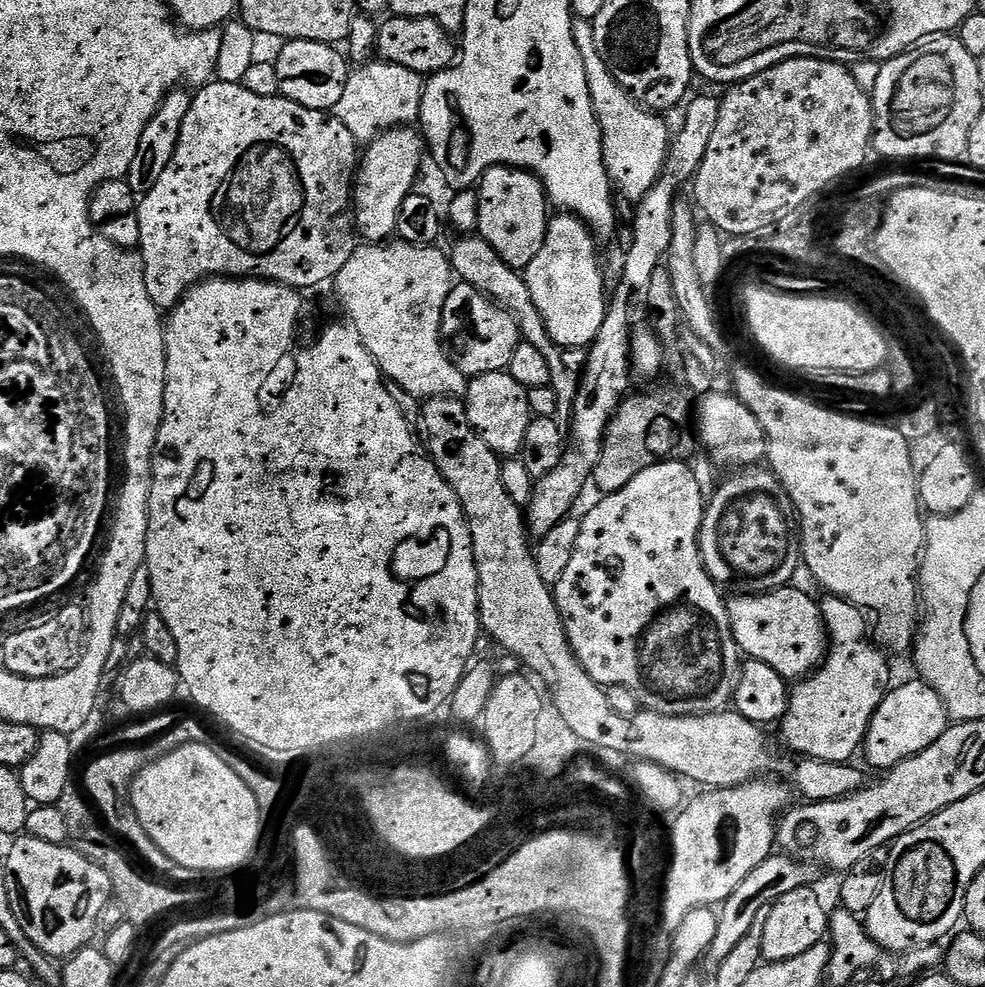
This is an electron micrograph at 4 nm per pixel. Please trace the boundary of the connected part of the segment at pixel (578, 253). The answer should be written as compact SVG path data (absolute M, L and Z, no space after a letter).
M556 214L549 219L548 233L542 242L542 250L538 250L538 255L535 256L534 262L530 262L530 266L523 269L522 275L526 286L530 290L530 298L534 298L534 306L538 306L538 314L542 314L542 322L546 322L546 330L550 334L550 338L555 342L559 348L562 349L587 349L594 342L594 338L598 334L598 330L602 330L602 322L604 316L608 313L608 300L606 299L606 292L604 296L604 272L600 269L600 264L596 261L596 252L592 249L594 243L593 237L590 235L587 224L580 219L579 216L571 214Z

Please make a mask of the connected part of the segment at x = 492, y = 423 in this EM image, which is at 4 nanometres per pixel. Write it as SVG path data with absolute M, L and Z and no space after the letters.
M506 370L474 376L468 382L466 407L470 426L482 438L482 442L486 442L486 446L490 446L490 450L494 450L501 458L519 457L522 450L522 438L526 438L526 430L534 418L528 401L528 389L523 388Z

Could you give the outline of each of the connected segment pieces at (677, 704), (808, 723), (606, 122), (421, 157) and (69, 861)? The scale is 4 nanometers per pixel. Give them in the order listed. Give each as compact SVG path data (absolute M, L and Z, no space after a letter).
M669 458L661 460L654 466L646 466L646 470L642 470L642 474L635 476L632 481L626 482L622 490L599 497L600 501L580 520L580 533L574 542L572 557L566 570L562 570L562 578L558 578L558 582L554 585L554 595L558 614L564 619L566 638L578 662L596 684L628 688L640 701L641 709L657 712L663 716L709 716L715 712L725 711L735 701L740 681L742 653L734 638L725 597L720 597L721 589L704 568L700 557L700 527L704 521L706 492L704 496L704 488L700 485L695 470L676 459Z
M828 594L819 601L820 613L824 619L824 627L828 629L828 654L823 664L815 672L804 677L791 689L788 697L788 709L784 719L779 721L780 736L784 744L795 755L809 760L822 762L849 763L852 755L859 753L864 747L864 739L868 733L870 722L882 706L886 694L893 687L892 668L888 660L872 645L868 637L868 624L865 613L855 604Z
M576 20L572 25L574 38L578 42L578 50L582 54L582 62L586 66L586 82L590 86L590 98L594 102L594 114L600 123L602 130L602 150L604 151L604 165L608 171L608 177L612 179L613 189L620 192L631 202L638 202L654 186L654 182L660 177L664 168L664 160L668 157L670 145L670 128L664 125L665 117L653 111L649 111L632 96L631 92L619 84L611 75L607 66L598 54L595 46L593 25L587 20Z
M401 126L388 132L381 132L375 140L363 149L358 160L358 167L352 185L352 208L354 209L354 227L367 243L378 244L387 241L395 233L398 222L398 210L402 210L402 202L412 195L417 187L416 179L420 176L420 167L426 164L426 145L424 137L415 127Z
M24 834L19 838L11 841L12 849L8 854L3 857L5 862L6 872L6 889L9 891L9 902L13 908L14 916L17 918L18 923L26 932L26 936L30 938L30 942L38 948L38 950L45 953L45 955L51 958L57 958L57 956L64 956L63 958L70 958L78 950L89 947L93 943L92 935L98 931L98 925L100 924L100 915L103 912L103 908L106 906L109 900L113 899L114 893L112 891L112 879L110 874L106 874L106 870L102 870L102 866L98 866L94 862L90 862L90 858L86 858L82 854L76 852L75 847L68 844L55 844L54 842L42 842L42 838L34 838L33 836Z

